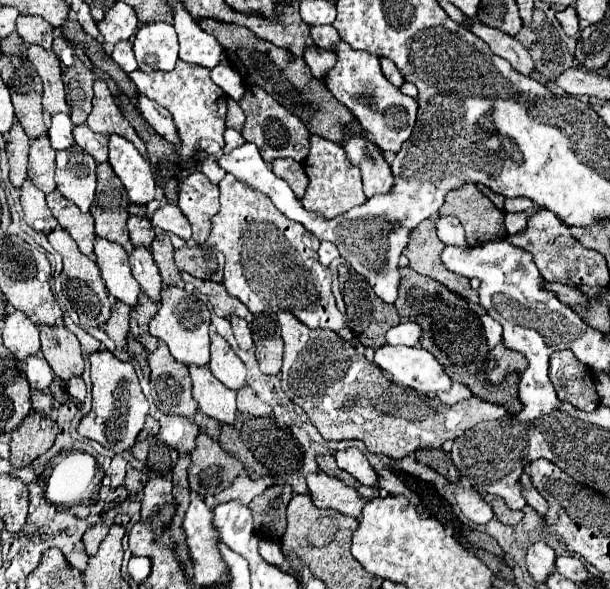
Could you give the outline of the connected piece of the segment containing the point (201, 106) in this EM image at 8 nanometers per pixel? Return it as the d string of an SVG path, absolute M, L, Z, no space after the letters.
M178 61L172 71L152 71L144 73L140 69L130 73L130 79L138 87L138 93L154 99L158 105L166 107L174 119L180 147L178 153L186 161L196 161L198 141L214 139L222 141L224 135L224 115L226 115L226 93L210 79L210 69Z

